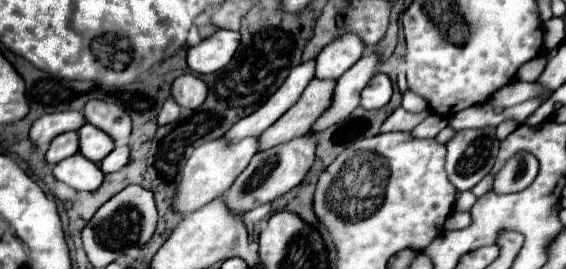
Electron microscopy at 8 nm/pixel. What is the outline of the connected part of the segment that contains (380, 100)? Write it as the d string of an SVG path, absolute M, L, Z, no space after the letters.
M376 74L364 88L360 106L366 110L376 110L386 106L390 98L392 98L392 80L386 74Z

